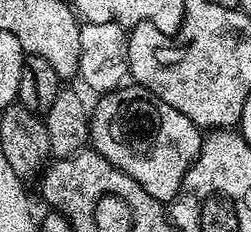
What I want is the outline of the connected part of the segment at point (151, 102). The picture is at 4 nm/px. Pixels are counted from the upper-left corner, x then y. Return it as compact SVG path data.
M134 82L122 88L116 88L113 92L102 93L96 100L99 101L90 109L90 147L99 152L118 170L124 171L130 178L133 178L133 181L139 183L141 189L151 194L153 198L162 202L174 200L189 166L193 166L203 145L204 133L201 129L189 118L185 118L181 110L173 110L169 102L161 102L148 88L140 88Z

